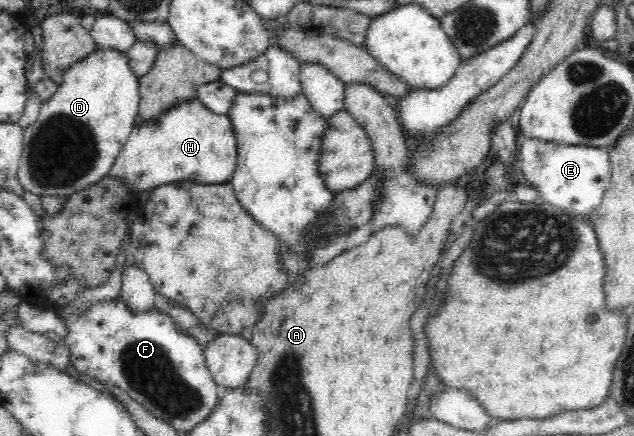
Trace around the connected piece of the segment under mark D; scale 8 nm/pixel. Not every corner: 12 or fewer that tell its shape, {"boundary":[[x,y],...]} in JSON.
{"boundary":[[122,52],[71,65],[23,129],[20,185],[69,198],[138,123]]}

